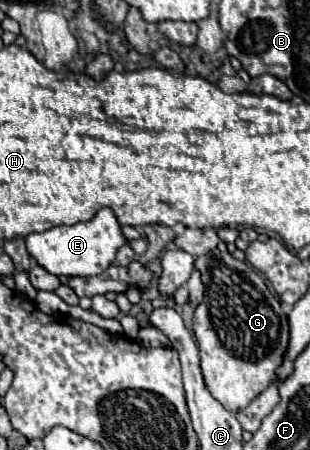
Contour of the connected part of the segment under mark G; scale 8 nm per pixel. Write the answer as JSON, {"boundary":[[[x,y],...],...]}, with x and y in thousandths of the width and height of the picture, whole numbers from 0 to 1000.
{"boundary":[[[700,549],[661,567],[629,571],[629,598],[648,607],[661,633],[661,660],[635,678],[623,700],[623,740],[642,767],[648,820],[681,878],[745,918],[797,904],[823,878],[835,878],[887,838],[887,820],[906,811],[926,762],[932,722],[900,664],[861,642],[842,611],[797,580],[765,580],[745,562],[706,558]]]}

